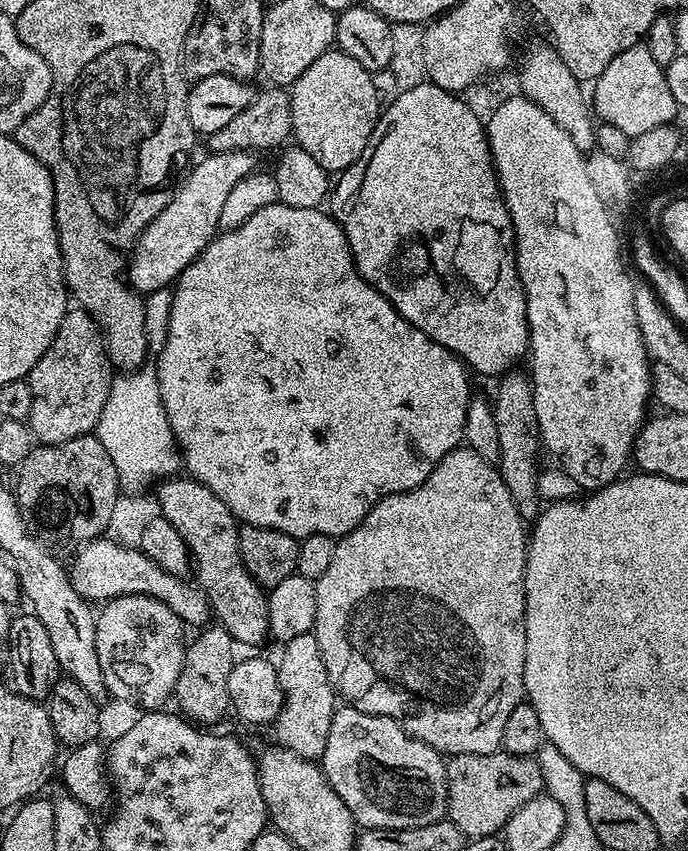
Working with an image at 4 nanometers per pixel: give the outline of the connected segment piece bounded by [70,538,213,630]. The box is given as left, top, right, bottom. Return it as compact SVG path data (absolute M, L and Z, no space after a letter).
M101 538L80 545L73 556L76 557L70 563L72 585L89 602L107 602L116 596L152 596L163 604L169 604L176 617L189 629L203 629L213 619L212 608L199 586L164 572L162 566L155 564L139 547L128 547L116 544L112 539Z

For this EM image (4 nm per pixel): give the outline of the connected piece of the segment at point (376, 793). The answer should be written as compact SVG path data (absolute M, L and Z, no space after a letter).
M351 706L337 707L330 722L330 738L322 757L322 771L328 784L346 802L361 829L417 828L445 819L448 811L448 770L446 760L426 742L404 733L397 720L366 714Z

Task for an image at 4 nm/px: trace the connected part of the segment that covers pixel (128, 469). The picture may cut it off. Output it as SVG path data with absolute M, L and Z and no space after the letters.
M155 367L136 368L133 372L117 375L110 386L106 406L96 423L94 434L106 446L110 462L118 470L121 489L128 494L140 494L153 480L159 482L172 478L181 471L180 446L172 437L170 422L162 406L162 394L158 388Z

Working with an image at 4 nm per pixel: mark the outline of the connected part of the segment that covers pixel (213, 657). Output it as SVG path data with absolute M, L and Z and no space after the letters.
M219 626L205 627L193 636L196 637L193 640L191 637L190 643L184 649L182 674L178 674L174 700L180 703L179 711L189 721L200 726L212 726L215 720L222 719L230 712L228 679L234 663L234 641L231 634Z

